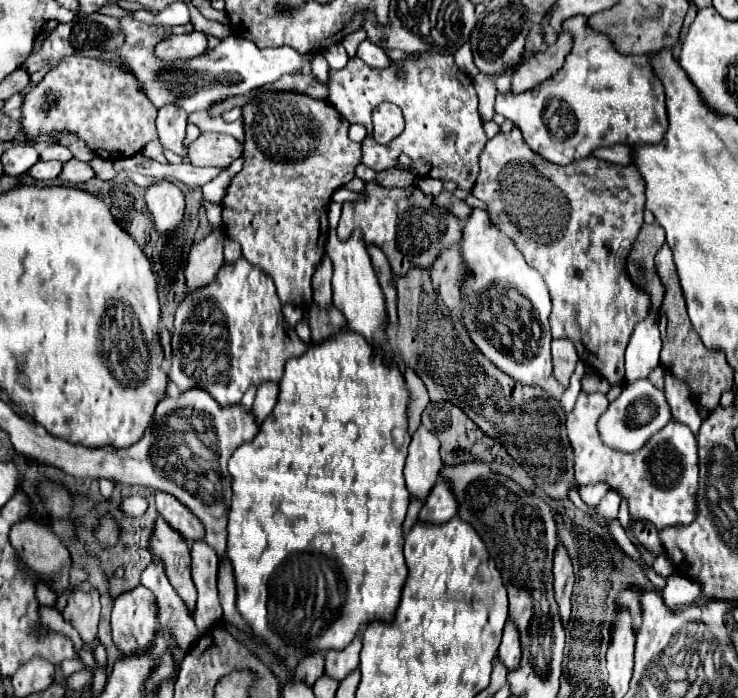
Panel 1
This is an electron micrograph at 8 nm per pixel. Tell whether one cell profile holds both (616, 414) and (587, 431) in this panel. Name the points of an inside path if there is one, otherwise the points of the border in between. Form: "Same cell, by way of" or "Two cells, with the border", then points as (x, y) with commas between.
Two cells, with the border (610, 403), (606, 412), (600, 417), (599, 423), (597, 424), (600, 432), (600, 437), (608, 447), (617, 448), (617, 450), (620, 451), (631, 452)

